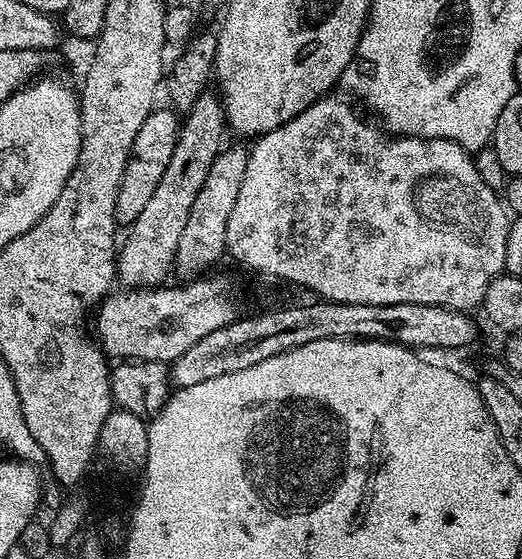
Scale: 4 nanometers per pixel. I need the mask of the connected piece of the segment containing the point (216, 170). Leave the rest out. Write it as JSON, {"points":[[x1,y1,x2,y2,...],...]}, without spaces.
{"points":[[229,145,221,151,221,154,214,160,210,171,206,174,206,179,202,184,198,195,194,198,194,203,190,206,190,215,186,218,185,229,182,230,181,241,178,242,178,250,176,251,175,271,188,277,194,278,201,275,208,266,212,265,222,254,227,251,226,226,229,225,230,213,234,210,234,204,238,198,238,190,241,189,243,175,246,172,246,162,248,161,249,151,240,146]]}

